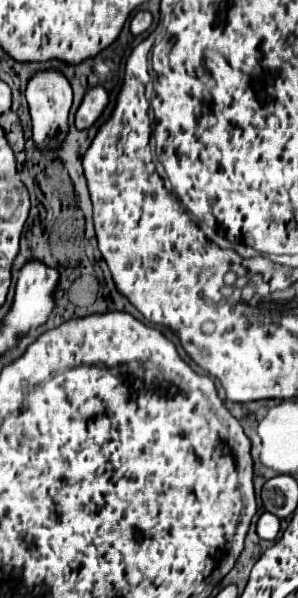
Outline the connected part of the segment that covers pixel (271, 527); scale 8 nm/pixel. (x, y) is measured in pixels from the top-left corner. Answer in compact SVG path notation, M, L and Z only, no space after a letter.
M264 512L256 524L256 532L262 540L274 540L280 532L280 520L274 514Z

